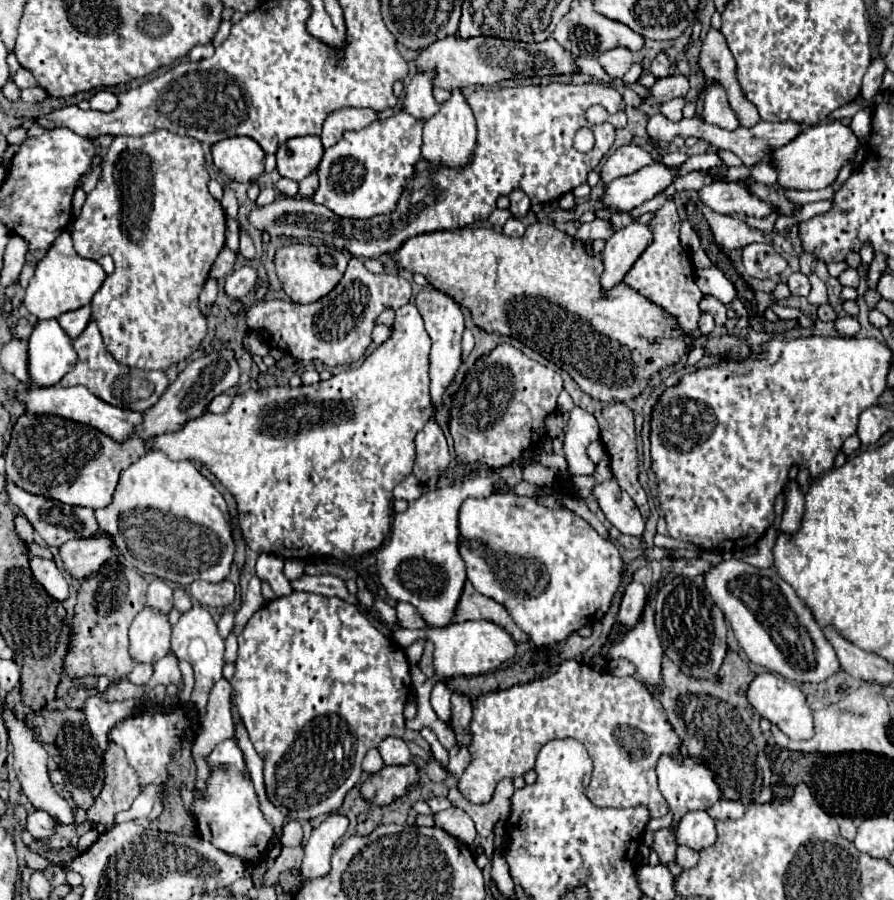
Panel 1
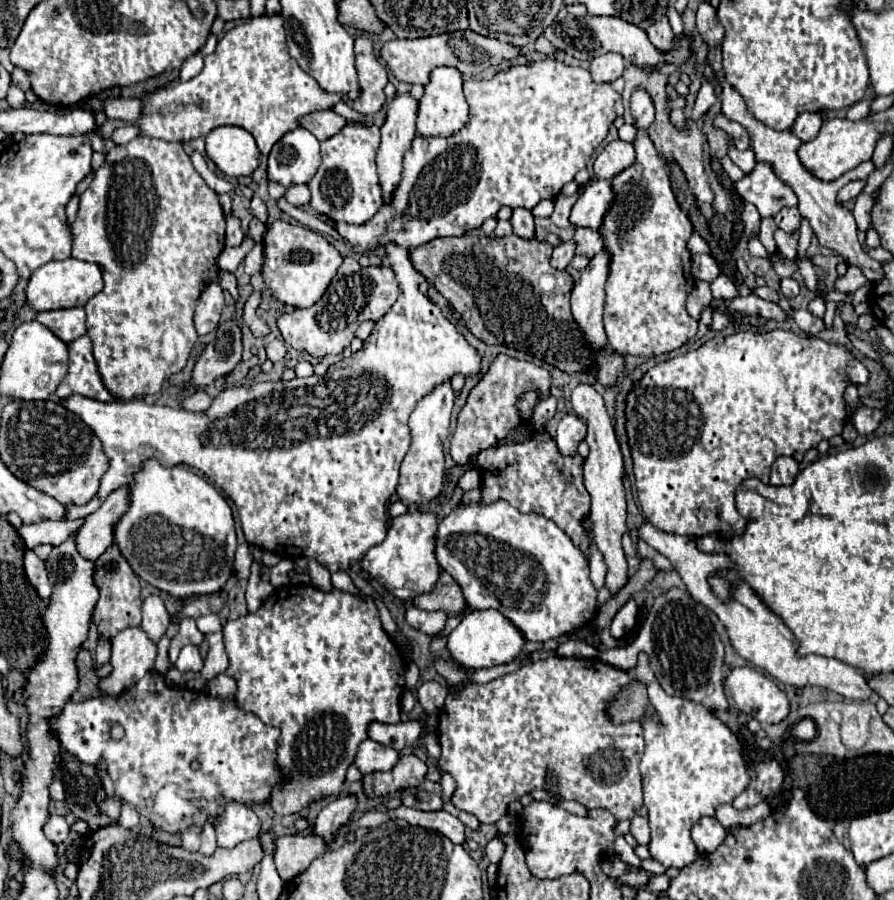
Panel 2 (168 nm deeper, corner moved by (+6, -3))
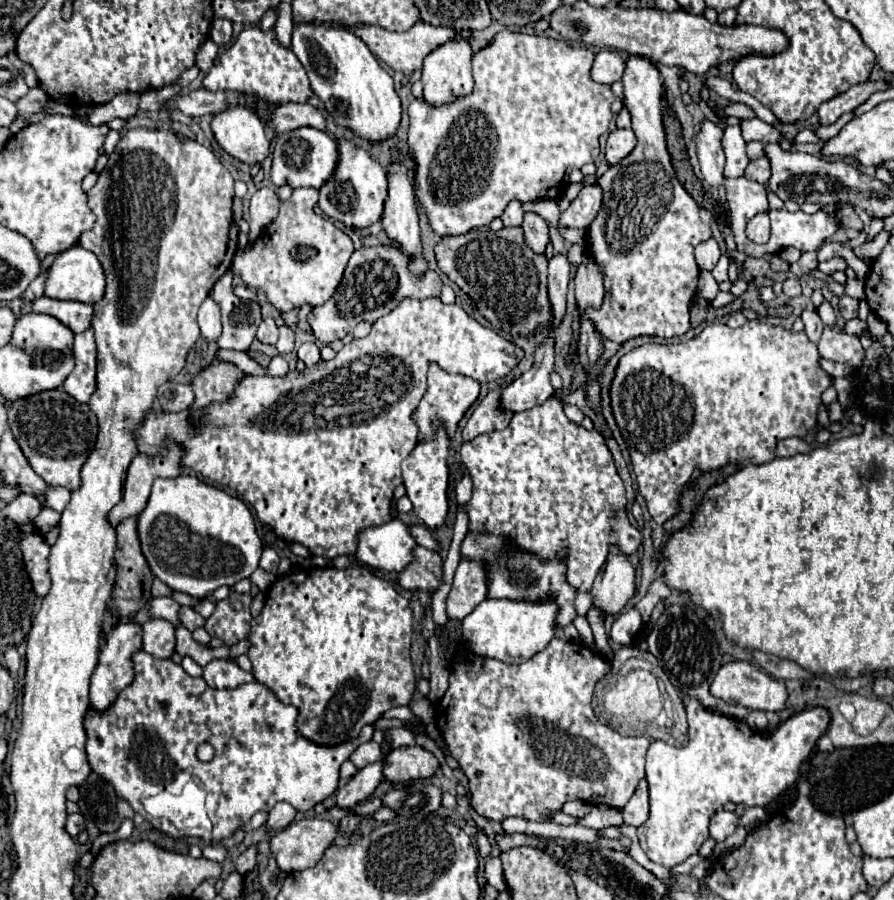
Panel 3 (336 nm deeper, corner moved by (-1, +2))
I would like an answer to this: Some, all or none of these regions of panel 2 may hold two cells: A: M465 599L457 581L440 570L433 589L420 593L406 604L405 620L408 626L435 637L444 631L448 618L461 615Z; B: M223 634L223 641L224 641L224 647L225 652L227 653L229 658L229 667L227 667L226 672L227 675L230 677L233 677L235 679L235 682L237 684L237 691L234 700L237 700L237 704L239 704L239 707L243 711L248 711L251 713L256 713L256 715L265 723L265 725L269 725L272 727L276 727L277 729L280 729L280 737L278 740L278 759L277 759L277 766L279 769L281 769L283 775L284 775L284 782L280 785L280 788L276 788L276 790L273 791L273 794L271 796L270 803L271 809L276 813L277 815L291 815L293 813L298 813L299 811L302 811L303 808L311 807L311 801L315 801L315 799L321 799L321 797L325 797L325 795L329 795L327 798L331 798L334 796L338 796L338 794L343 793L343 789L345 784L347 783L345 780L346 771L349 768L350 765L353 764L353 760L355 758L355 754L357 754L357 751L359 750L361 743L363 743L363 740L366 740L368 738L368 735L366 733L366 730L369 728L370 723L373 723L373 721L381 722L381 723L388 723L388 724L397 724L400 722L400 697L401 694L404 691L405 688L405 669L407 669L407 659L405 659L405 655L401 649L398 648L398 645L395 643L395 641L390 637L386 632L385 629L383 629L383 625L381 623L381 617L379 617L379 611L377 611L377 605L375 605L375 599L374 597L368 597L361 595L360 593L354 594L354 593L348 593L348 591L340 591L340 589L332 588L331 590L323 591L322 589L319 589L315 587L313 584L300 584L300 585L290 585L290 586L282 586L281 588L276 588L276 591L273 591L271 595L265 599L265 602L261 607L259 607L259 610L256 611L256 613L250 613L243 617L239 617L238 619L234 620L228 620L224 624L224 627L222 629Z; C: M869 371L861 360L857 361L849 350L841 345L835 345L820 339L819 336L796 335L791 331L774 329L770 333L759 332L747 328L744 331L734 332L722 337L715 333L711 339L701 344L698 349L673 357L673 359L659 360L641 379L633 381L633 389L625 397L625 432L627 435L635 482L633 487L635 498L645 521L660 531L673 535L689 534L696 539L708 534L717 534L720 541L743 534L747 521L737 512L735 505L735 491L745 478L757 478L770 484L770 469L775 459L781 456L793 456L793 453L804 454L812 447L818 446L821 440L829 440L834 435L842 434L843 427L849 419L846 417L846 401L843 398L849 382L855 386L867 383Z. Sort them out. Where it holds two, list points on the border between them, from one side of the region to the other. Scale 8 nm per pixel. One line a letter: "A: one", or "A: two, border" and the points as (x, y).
A: two, border (409, 603), (425, 610), (442, 609), (448, 617)
B: one
C: one

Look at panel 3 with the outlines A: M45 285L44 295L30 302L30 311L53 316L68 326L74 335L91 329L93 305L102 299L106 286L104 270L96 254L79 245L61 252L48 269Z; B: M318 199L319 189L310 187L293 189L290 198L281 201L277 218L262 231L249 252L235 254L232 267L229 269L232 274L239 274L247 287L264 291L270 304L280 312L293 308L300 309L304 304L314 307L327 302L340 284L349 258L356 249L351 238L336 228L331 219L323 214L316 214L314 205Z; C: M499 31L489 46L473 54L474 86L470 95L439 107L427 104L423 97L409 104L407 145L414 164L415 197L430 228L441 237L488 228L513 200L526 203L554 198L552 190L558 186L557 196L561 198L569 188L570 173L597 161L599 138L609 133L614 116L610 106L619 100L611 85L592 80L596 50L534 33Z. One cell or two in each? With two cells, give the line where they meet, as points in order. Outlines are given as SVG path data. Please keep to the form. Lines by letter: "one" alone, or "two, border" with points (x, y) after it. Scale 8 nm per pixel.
A: two, border (44, 295), (53, 299), (84, 301), (92, 305)
B: one
C: one

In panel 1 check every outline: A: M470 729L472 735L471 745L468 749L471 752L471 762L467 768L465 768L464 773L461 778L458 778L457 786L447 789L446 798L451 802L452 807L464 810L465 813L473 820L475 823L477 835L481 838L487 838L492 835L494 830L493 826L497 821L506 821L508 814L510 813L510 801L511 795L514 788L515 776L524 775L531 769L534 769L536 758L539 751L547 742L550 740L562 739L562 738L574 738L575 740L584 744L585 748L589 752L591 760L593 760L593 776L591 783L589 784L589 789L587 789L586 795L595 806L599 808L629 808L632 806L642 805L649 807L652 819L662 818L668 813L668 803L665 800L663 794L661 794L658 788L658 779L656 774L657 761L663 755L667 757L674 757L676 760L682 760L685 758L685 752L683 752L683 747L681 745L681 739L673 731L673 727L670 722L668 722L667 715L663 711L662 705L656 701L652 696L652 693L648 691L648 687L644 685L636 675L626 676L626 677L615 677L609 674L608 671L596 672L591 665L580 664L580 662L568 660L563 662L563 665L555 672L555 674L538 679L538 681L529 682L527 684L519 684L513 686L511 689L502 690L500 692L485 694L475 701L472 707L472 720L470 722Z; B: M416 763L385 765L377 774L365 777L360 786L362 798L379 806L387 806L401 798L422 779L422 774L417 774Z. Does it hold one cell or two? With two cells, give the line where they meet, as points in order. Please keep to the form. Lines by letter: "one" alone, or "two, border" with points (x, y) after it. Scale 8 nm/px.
A: two, border (512, 780), (504, 777), (496, 785), (490, 798), (481, 803), (468, 799), (457, 786)
B: one

